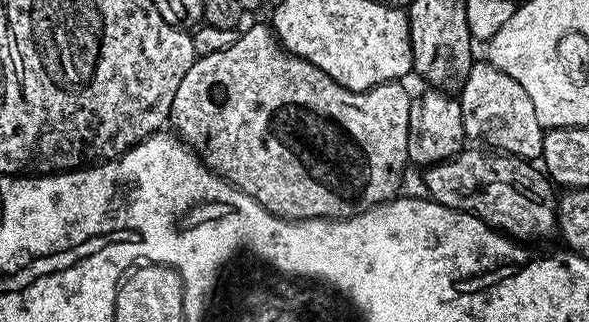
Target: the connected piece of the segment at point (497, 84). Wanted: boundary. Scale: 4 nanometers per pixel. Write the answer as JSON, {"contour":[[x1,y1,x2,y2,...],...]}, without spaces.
{"contour":[[486,61,472,62,458,101,468,140,484,139,488,148,528,161,538,160,542,156,545,129,537,121,537,109,533,109,529,93,525,93,525,89,521,89,521,85,517,85,509,73]]}

